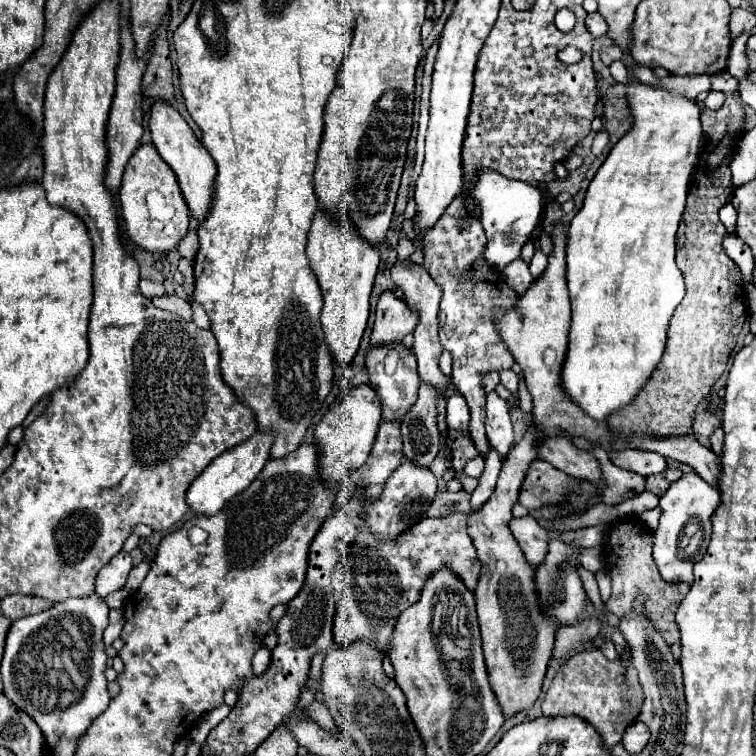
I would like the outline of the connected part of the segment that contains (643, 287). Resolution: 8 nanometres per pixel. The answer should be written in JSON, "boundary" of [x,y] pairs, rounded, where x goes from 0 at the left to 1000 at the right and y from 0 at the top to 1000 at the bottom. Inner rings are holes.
{"boundary":[[[812,81],[807,86],[807,97],[810,97],[812,107],[831,115],[828,118],[828,134],[831,134],[839,163],[836,163],[833,173],[810,194],[807,205],[802,208],[802,213],[796,216],[796,221],[786,231],[780,247],[775,253],[775,263],[772,263],[770,276],[754,292],[751,319],[749,319],[749,348],[751,348],[749,369],[751,369],[751,382],[754,382],[757,430],[754,430],[751,470],[749,470],[746,491],[743,491],[743,512],[772,541],[772,546],[780,549],[788,557],[802,557],[802,552],[810,544],[815,544],[820,538],[828,538],[828,533],[833,533],[833,528],[839,528],[841,517],[847,517],[847,512],[852,512],[857,499],[862,499],[862,491],[868,488],[868,480],[873,480],[873,475],[878,470],[878,454],[881,454],[881,438],[884,438],[886,419],[889,419],[894,403],[905,393],[905,369],[902,369],[899,356],[892,348],[892,340],[894,340],[894,306],[897,306],[897,295],[899,295],[905,274],[907,274],[907,261],[910,261],[918,221],[921,221],[923,208],[926,208],[926,187],[929,187],[929,179],[931,179],[929,168],[926,168],[926,139],[923,139],[921,131],[913,131],[913,128],[873,118],[873,115],[847,110],[844,104],[839,104],[828,97],[828,89],[825,89],[823,81]]]}

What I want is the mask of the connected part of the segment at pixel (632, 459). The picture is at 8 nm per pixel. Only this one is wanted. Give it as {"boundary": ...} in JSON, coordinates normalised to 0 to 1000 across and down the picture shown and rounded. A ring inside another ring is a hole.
{"boundary":[[[825,594],[825,597],[804,597],[807,610],[828,623],[844,626],[849,631],[876,626],[884,615],[876,602],[860,599],[860,597],[847,597],[847,594]]]}

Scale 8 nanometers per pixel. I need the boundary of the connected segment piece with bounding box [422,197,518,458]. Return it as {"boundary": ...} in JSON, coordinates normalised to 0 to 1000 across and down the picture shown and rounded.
{"boundary":[[[603,261],[601,269],[593,271],[577,300],[571,300],[566,311],[561,311],[558,324],[563,329],[561,353],[587,388],[579,414],[582,454],[590,464],[598,467],[598,507],[619,530],[624,549],[620,579],[634,602],[640,606],[648,597],[648,586],[640,573],[643,517],[638,515],[635,504],[646,491],[667,491],[680,483],[680,472],[653,430],[653,417],[659,411],[669,411],[669,406],[680,406],[685,393],[677,393],[675,380],[659,377],[659,361],[651,358],[651,353],[646,353],[640,343],[635,343],[635,332],[640,332],[640,306],[635,300],[635,292],[624,292],[616,284],[608,261]]]}

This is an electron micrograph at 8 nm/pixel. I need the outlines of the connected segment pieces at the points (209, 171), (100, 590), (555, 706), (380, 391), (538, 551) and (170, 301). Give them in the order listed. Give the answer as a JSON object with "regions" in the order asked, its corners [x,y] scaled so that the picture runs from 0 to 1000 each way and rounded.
{"regions":[[[[206,134],[201,139],[198,149],[198,173],[201,173],[201,189],[209,197],[212,208],[228,221],[233,229],[241,261],[254,282],[265,295],[275,287],[278,274],[280,274],[280,261],[283,261],[283,239],[286,239],[286,216],[275,205],[272,194],[259,184],[249,163],[241,157],[241,152],[228,144],[225,139],[217,139],[214,134]]],[[[159,729],[143,747],[138,747],[127,763],[127,787],[140,790],[164,776],[169,758],[175,753],[175,737],[167,729]]],[[[812,832],[810,845],[817,861],[817,869],[812,874],[804,874],[794,864],[794,858],[770,858],[754,866],[741,880],[717,927],[720,946],[767,946],[770,951],[775,951],[796,972],[802,988],[812,988],[815,983],[820,983],[828,962],[841,954],[852,930],[844,888],[836,880],[833,856],[820,832]]],[[[508,456],[508,459],[492,459],[484,467],[484,488],[489,496],[489,509],[497,517],[505,538],[505,557],[532,557],[542,538],[553,528],[553,488],[550,488],[550,472],[545,464],[534,462],[532,456]]],[[[685,684],[675,689],[675,702],[680,705],[683,716],[688,718],[688,726],[696,737],[696,742],[706,750],[717,747],[725,731],[725,716],[728,705],[709,692],[706,684]]],[[[217,390],[217,393],[206,393],[201,398],[204,398],[206,406],[228,411],[228,414],[235,414],[241,422],[254,425],[254,406],[251,406],[251,401],[246,396],[235,393],[235,390]]]]}

